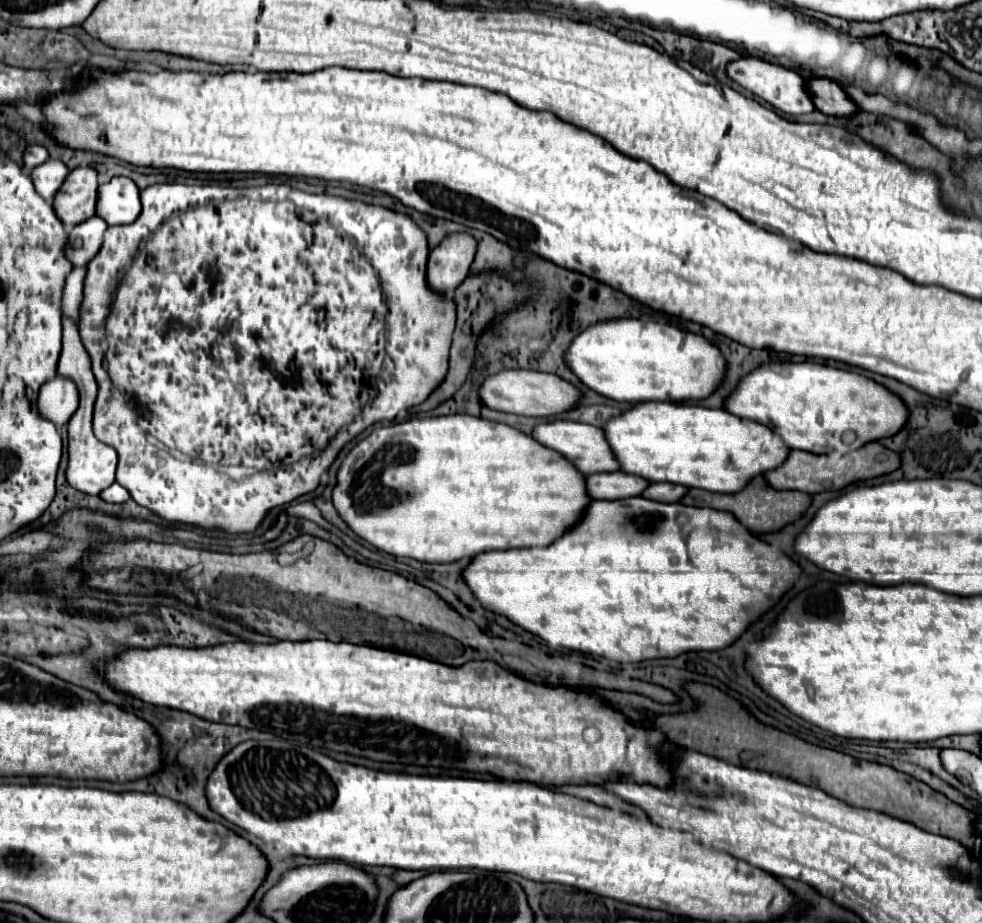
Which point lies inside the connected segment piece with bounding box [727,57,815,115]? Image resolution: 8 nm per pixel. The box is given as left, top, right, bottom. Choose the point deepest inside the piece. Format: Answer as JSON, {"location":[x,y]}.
{"location":[785,89]}

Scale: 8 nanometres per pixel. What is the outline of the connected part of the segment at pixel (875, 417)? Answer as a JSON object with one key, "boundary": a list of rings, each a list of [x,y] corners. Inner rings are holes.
{"boundary":[[[763,363],[751,373],[743,375],[725,399],[725,411],[757,421],[769,427],[789,449],[801,449],[809,453],[825,453],[825,455],[845,455],[849,451],[859,449],[869,441],[877,441],[881,437],[897,433],[907,421],[907,407],[903,401],[891,391],[883,389],[873,379],[867,379],[857,373],[841,371],[835,367],[827,367],[821,363]]]}

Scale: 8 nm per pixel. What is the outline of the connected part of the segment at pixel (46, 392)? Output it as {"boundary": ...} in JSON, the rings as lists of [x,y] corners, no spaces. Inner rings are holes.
{"boundary":[[[55,375],[39,391],[39,411],[45,419],[53,421],[57,427],[65,425],[79,405],[79,389],[73,379]]]}

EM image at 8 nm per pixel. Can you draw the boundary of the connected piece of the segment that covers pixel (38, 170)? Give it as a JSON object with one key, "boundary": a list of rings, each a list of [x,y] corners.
{"boundary":[[[55,159],[45,161],[43,165],[35,167],[35,171],[31,175],[35,191],[39,191],[39,195],[43,195],[43,199],[53,201],[59,187],[63,185],[67,173],[69,173],[69,169],[61,161],[55,161]]]}

